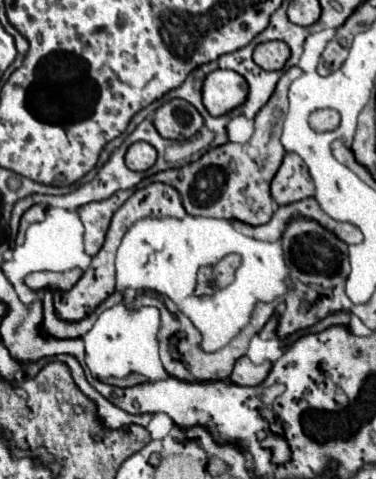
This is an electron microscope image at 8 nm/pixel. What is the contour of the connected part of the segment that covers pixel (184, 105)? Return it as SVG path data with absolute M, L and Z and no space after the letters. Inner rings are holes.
M170 100L154 114L154 126L168 140L188 140L200 132L204 120L200 112L186 100Z

